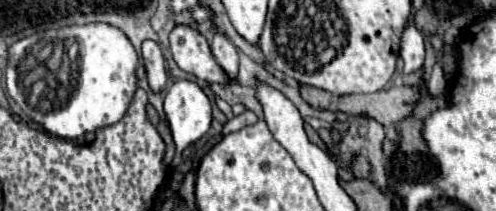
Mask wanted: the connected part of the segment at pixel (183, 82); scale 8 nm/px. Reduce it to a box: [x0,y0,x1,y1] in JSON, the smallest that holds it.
[164,79,212,173]

